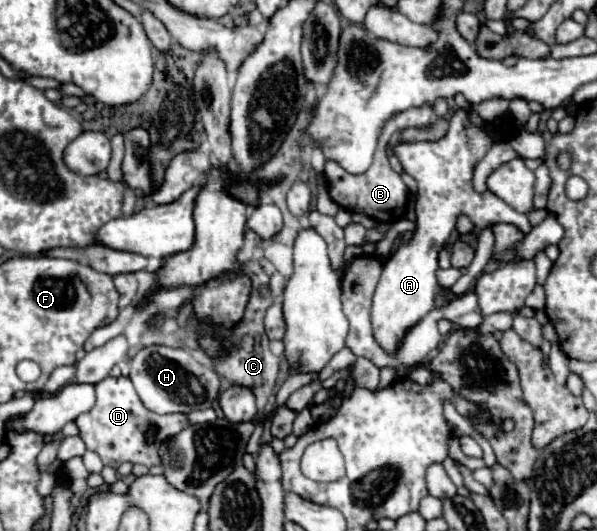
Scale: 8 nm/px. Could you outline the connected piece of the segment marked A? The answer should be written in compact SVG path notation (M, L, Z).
M458 109L450 117L450 127L446 135L438 141L418 141L418 143L398 143L394 145L394 155L400 159L402 169L416 179L416 229L412 241L400 245L394 255L384 263L382 277L372 299L372 329L376 341L386 349L394 351L402 341L404 333L416 325L432 307L438 291L438 255L448 245L456 221L460 215L470 217L476 229L494 223L512 223L528 233L532 227L524 213L516 213L506 201L496 197L492 191L478 193L472 187L472 177L476 165L490 151L490 147L504 139L504 133L494 127L478 127L470 117Z

